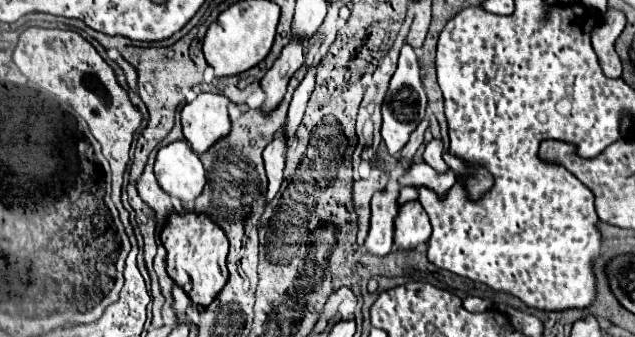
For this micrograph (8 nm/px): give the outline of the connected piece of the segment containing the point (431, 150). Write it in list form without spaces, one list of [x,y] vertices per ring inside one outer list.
[[[439,139],[429,141],[427,147],[425,147],[425,153],[423,153],[425,163],[429,163],[437,171],[447,171],[447,165],[445,165],[445,161],[443,161],[441,155],[443,155],[443,143]]]

